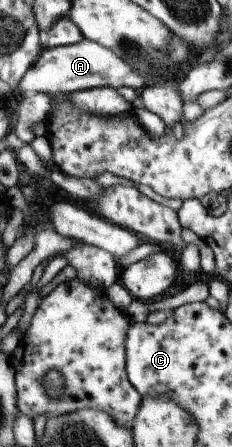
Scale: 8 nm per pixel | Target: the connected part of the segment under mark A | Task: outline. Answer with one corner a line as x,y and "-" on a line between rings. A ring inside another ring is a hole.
85,39
81,44
45,48
37,63
17,86
17,90
24,95
43,92
58,96
101,87
131,87
142,91
146,86
145,72
139,72
133,64
123,62
123,58
117,56
113,50
97,44
94,40

